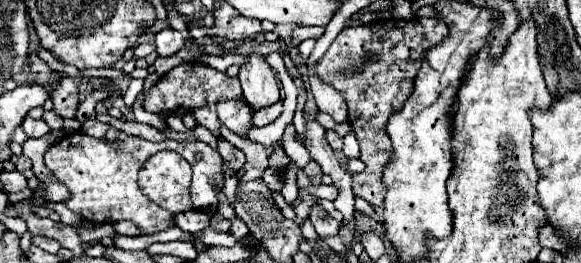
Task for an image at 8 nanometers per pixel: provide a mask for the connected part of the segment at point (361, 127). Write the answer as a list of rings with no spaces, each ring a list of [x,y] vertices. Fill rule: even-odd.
[[[391,17],[389,21],[373,21],[355,29],[345,27],[313,67],[315,75],[327,85],[335,87],[347,103],[349,123],[361,147],[359,159],[365,163],[365,169],[361,173],[353,173],[353,191],[373,207],[379,207],[383,203],[381,173],[393,157],[385,125],[389,117],[397,113],[397,109],[401,109],[401,105],[409,99],[415,75],[421,69],[427,51],[439,45],[447,37],[447,31],[449,27],[441,19],[419,17],[411,21]],[[343,69],[353,69],[353,73],[345,75],[341,73]]]

